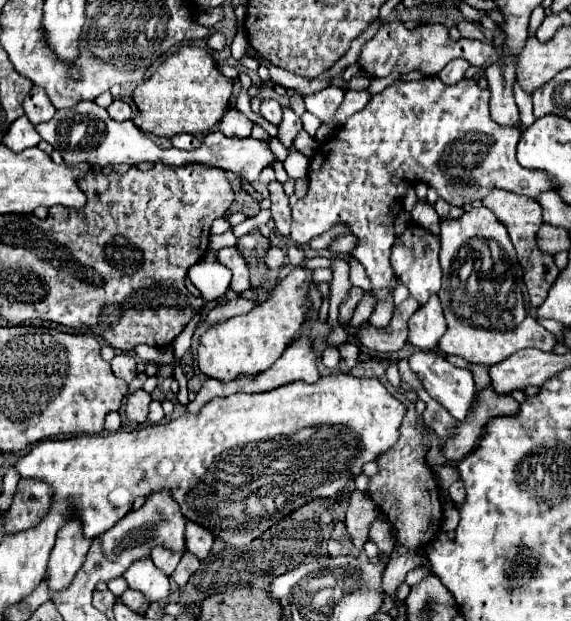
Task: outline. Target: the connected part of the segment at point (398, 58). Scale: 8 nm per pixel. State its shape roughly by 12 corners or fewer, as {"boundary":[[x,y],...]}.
{"boundary":[[382,24],[358,64],[370,78],[436,76],[454,58],[484,66],[502,50],[450,40],[444,24]]}

